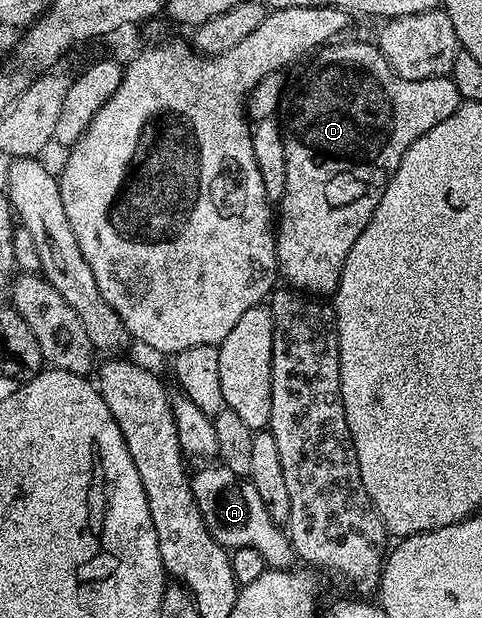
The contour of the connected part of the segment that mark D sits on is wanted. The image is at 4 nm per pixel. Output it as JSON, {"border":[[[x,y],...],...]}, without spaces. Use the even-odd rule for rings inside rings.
{"border":[[[343,41],[323,46],[311,58],[311,60],[313,59],[312,66],[305,71],[304,78],[296,85],[296,90],[293,93],[291,90],[287,94],[288,122],[285,120],[282,125],[284,146],[286,147],[286,191],[278,203],[278,220],[274,225],[276,230],[276,267],[279,276],[283,280],[285,277],[289,281],[285,282],[293,290],[304,295],[315,295],[320,299],[327,298],[324,297],[327,293],[328,296],[335,294],[340,282],[340,272],[346,263],[346,255],[350,255],[350,247],[354,247],[354,239],[358,239],[358,235],[362,235],[366,223],[370,223],[370,219],[374,215],[374,207],[378,207],[378,203],[382,199],[382,191],[386,191],[394,171],[398,171],[398,163],[402,163],[402,155],[410,147],[410,143],[414,143],[414,139],[426,135],[426,131],[430,131],[430,127],[438,127],[438,123],[442,123],[442,119],[454,115],[454,111],[462,103],[458,87],[454,87],[451,76],[431,77],[421,81],[402,79],[402,75],[395,73],[390,67],[390,63],[386,63],[386,59],[375,44],[367,45],[364,41]]]}

